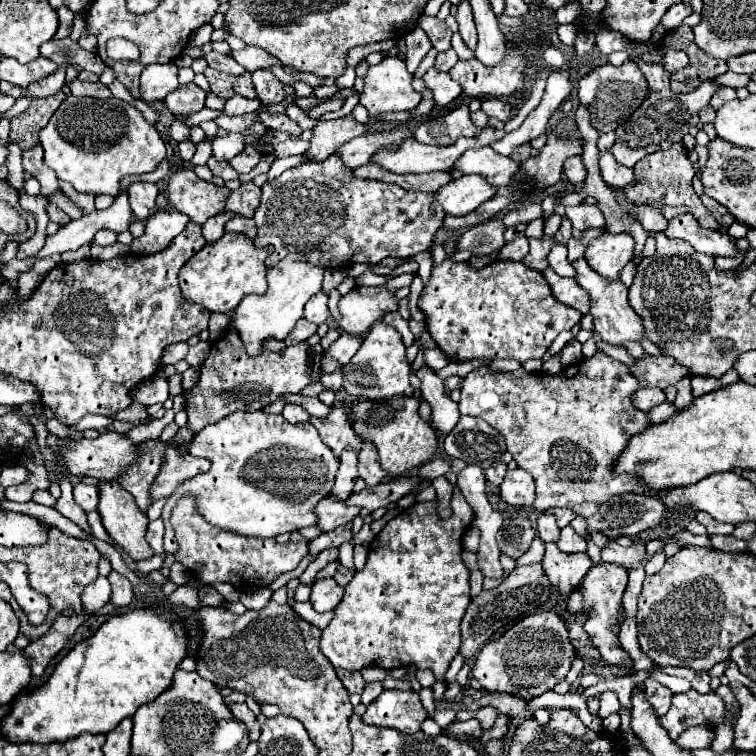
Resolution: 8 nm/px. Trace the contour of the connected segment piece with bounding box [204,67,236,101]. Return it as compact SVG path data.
M210 67L204 71L204 75L206 75L206 79L208 79L208 83L210 83L210 89L212 89L214 95L218 95L218 97L224 99L224 101L234 95L234 91L232 91L232 85L236 83L236 77L234 77L234 75L218 73L218 71L210 69Z

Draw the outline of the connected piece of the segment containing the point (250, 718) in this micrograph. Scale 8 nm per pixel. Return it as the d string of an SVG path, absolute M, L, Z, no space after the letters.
M240 703L240 705L232 705L230 707L232 715L242 721L246 727L248 727L248 733L250 733L250 741L258 741L260 737L260 731L258 731L258 721L256 721L256 715L248 709L246 703Z

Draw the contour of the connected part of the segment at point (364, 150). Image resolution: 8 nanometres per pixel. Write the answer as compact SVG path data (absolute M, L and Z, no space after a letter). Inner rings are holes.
M396 127L396 129L384 131L384 133L360 135L360 137L354 137L352 141L340 145L336 149L336 155L342 157L342 163L348 169L356 169L360 165L366 165L370 161L370 155L374 155L374 151L378 151L378 147L400 143L402 137L406 137L406 135L412 135L406 127Z

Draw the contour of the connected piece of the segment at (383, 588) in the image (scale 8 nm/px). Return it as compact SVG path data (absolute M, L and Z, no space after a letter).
M456 485L452 487L452 515L448 519L438 517L436 501L414 503L388 521L370 543L364 569L356 571L354 579L344 589L344 599L336 607L334 619L322 631L320 649L334 667L360 671L372 665L382 669L416 665L418 669L432 671L438 681L446 683L444 675L460 647L460 621L470 605L470 571L462 561L462 535L474 521L474 511L462 491Z

